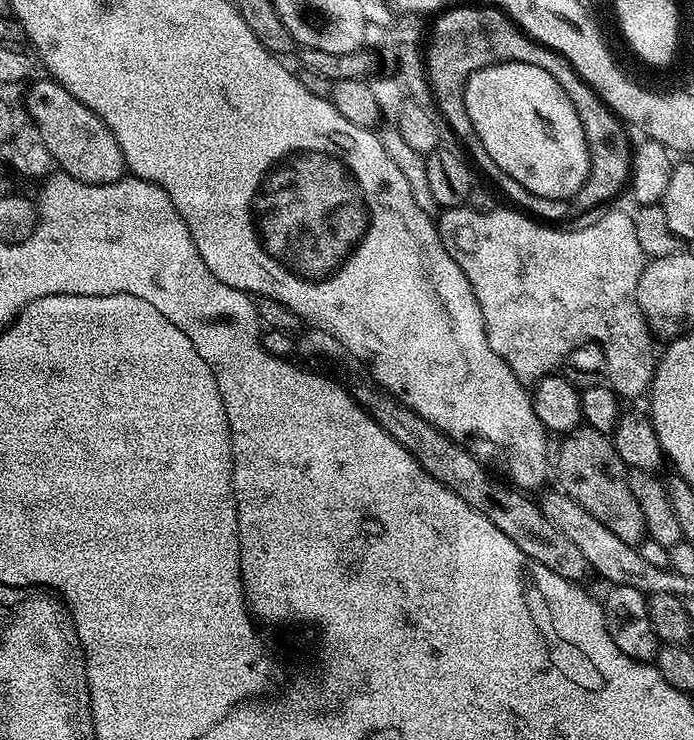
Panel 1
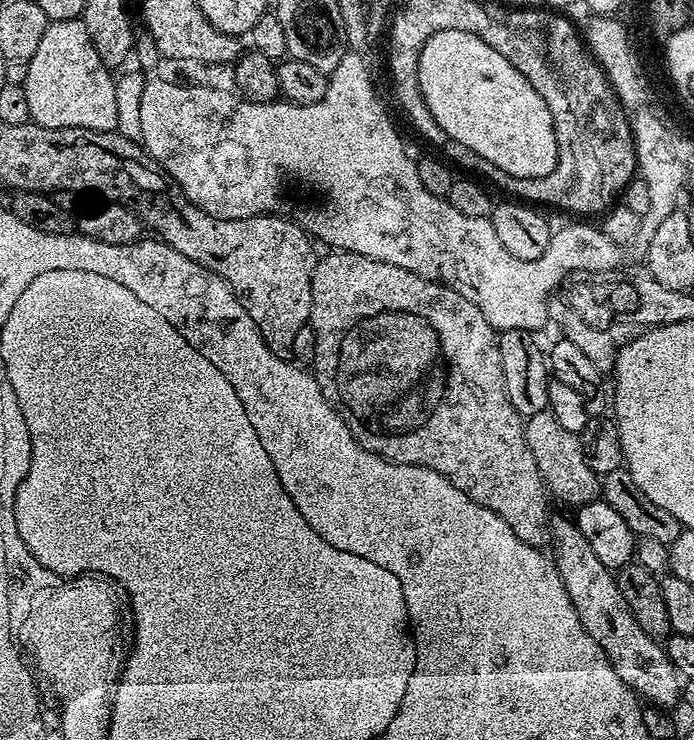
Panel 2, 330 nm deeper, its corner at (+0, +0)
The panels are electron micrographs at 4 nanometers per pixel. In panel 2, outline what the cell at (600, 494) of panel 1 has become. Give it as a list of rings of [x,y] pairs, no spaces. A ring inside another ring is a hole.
[[[545,410],[527,417],[524,421],[524,437],[526,446],[530,446],[530,454],[534,454],[534,462],[538,462],[538,474],[544,480],[545,489],[555,499],[557,496],[562,503],[572,504],[573,509],[578,509],[601,495],[601,477],[590,470],[579,435],[558,426],[552,412]]]

